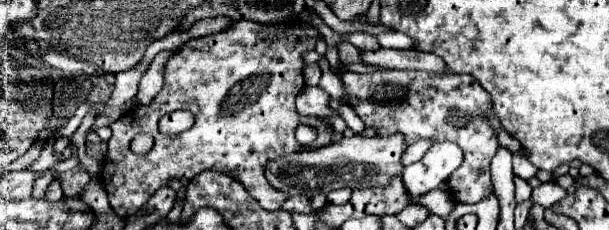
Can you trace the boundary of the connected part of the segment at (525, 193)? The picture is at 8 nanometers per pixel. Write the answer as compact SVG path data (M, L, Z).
M514 178L514 184L516 184L516 202L520 204L520 202L526 202L526 198L530 198L530 192L532 192L532 188L522 180L522 178Z

